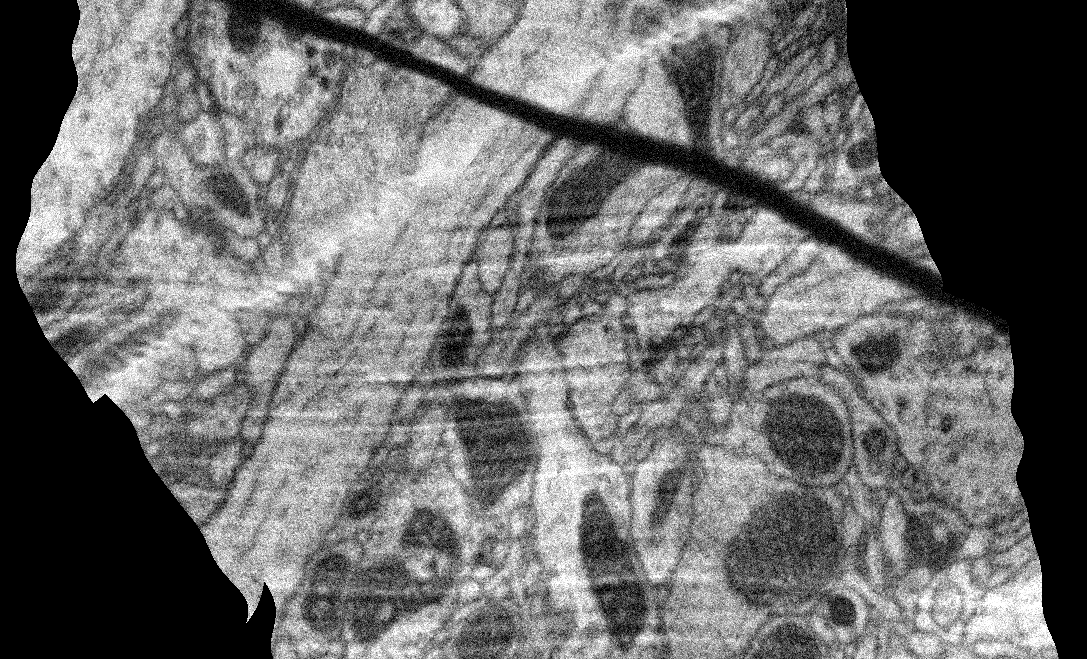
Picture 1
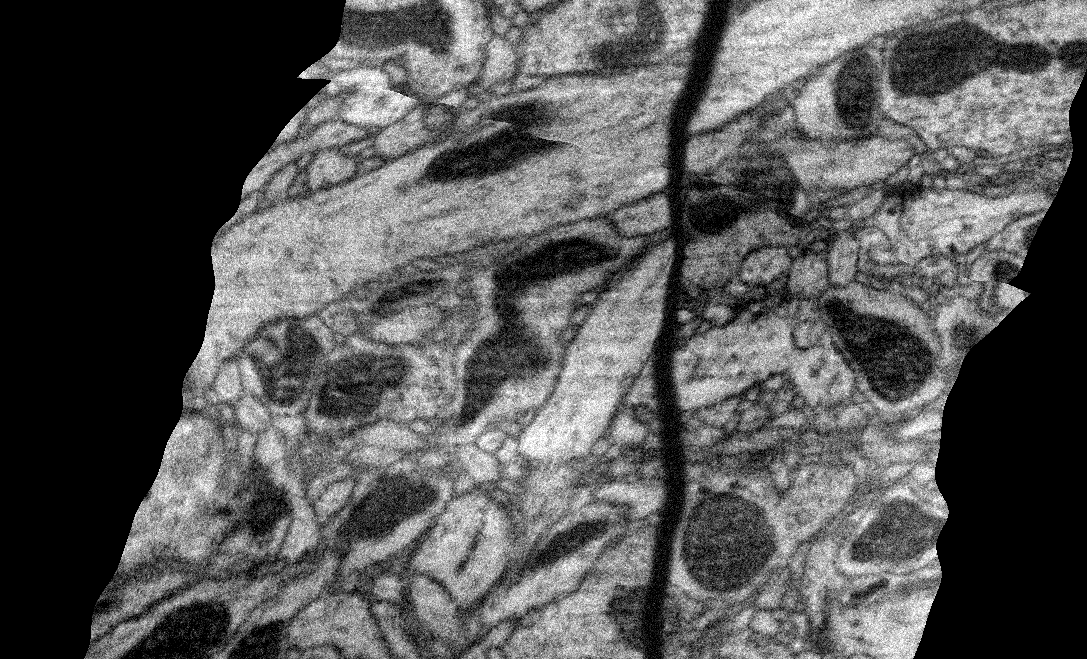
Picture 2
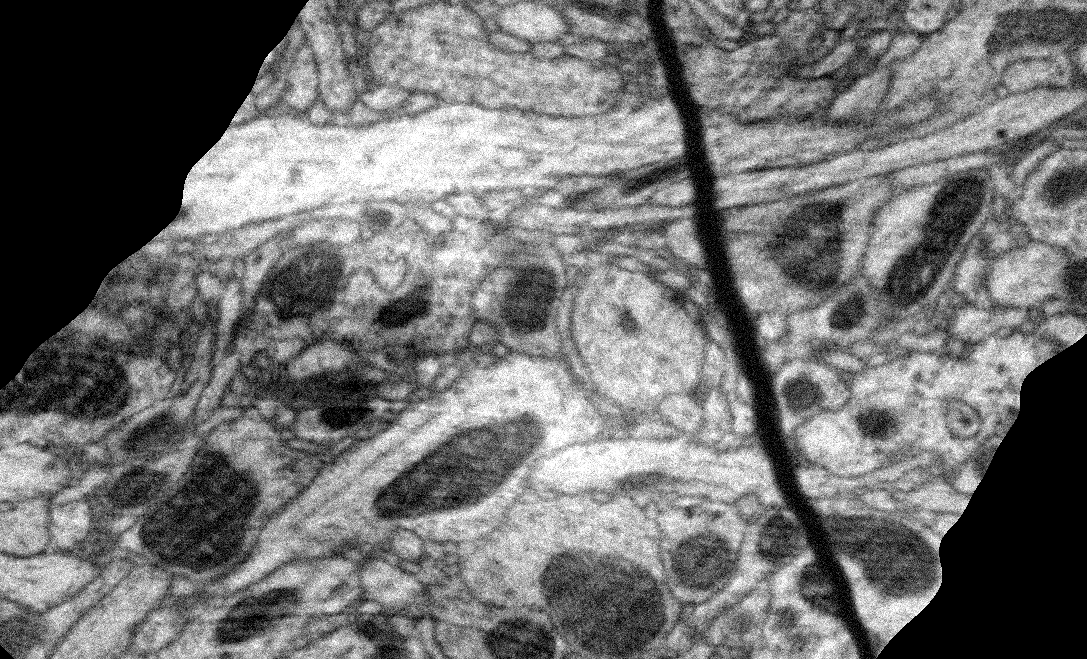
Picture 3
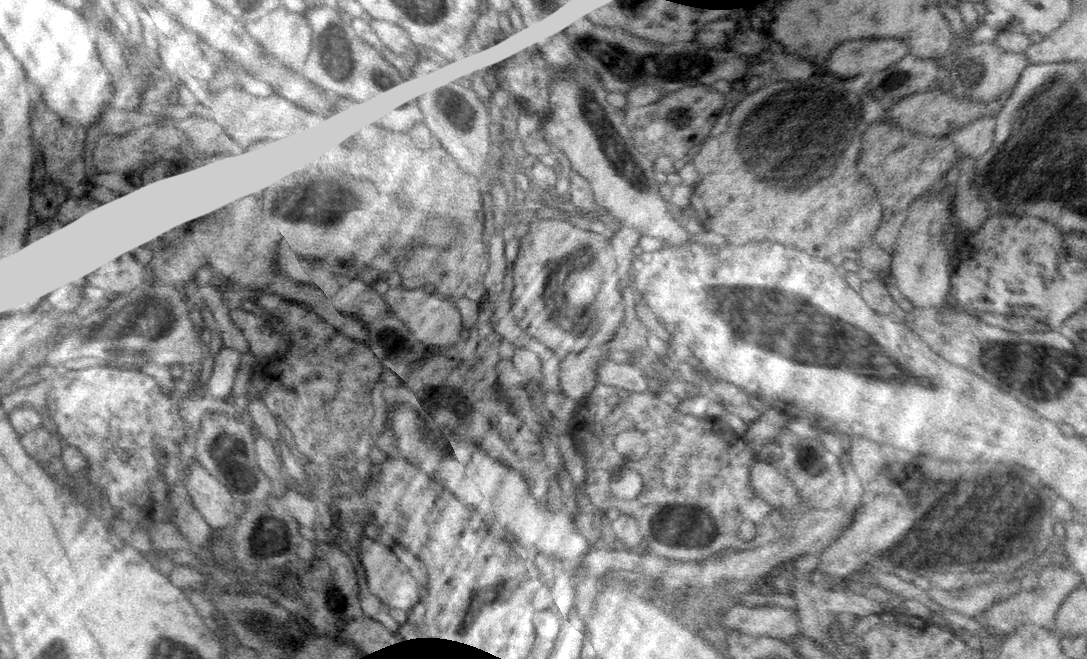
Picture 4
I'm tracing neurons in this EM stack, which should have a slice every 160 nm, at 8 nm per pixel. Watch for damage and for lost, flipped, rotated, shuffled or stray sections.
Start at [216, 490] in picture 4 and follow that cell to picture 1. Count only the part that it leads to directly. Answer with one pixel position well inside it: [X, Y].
[205, 141]

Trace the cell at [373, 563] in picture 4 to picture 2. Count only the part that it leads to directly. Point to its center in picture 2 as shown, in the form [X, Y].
[378, 105]

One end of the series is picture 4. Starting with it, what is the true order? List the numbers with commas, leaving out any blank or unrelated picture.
4, 3, 1, 2

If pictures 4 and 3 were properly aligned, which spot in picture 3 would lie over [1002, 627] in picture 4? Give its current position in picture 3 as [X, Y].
[116, 479]

